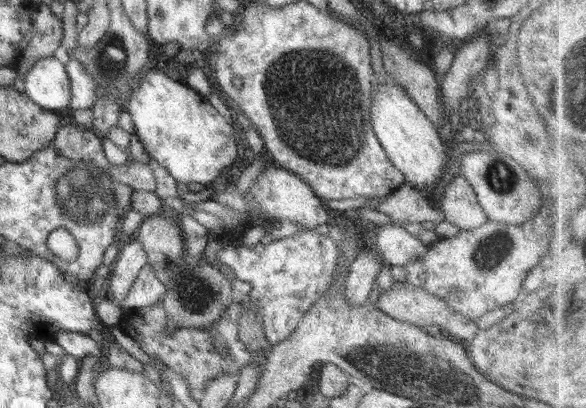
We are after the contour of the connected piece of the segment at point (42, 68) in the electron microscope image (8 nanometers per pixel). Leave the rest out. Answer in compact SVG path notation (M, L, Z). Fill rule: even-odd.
M55 56L39 59L22 77L25 94L43 110L70 108L70 79L65 65Z

